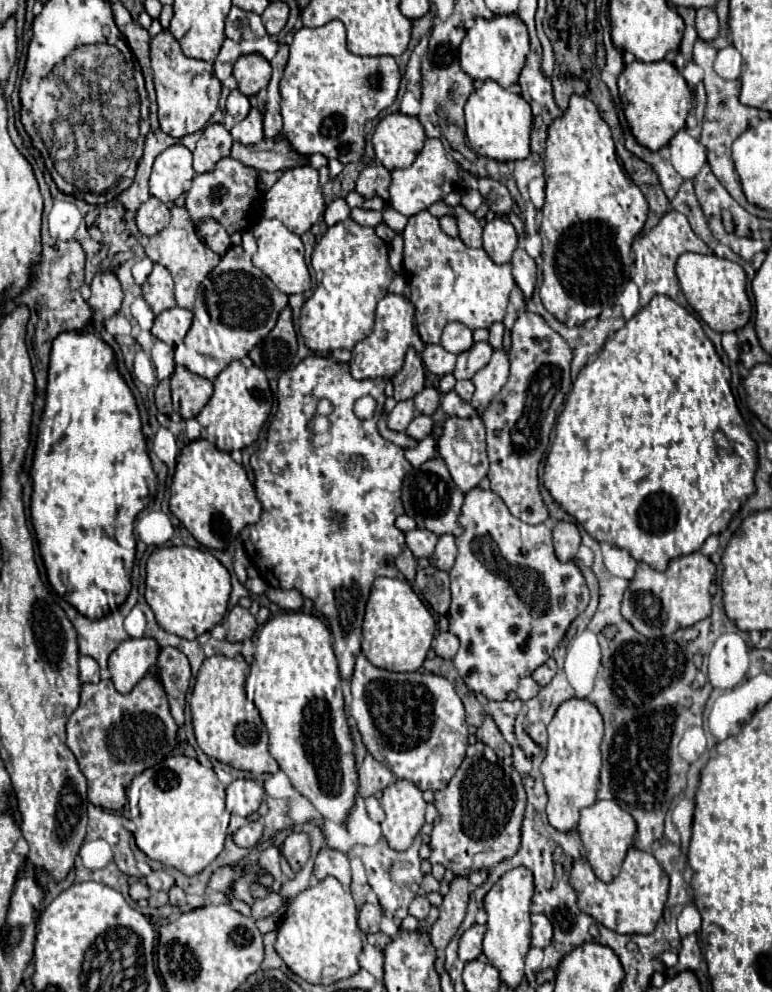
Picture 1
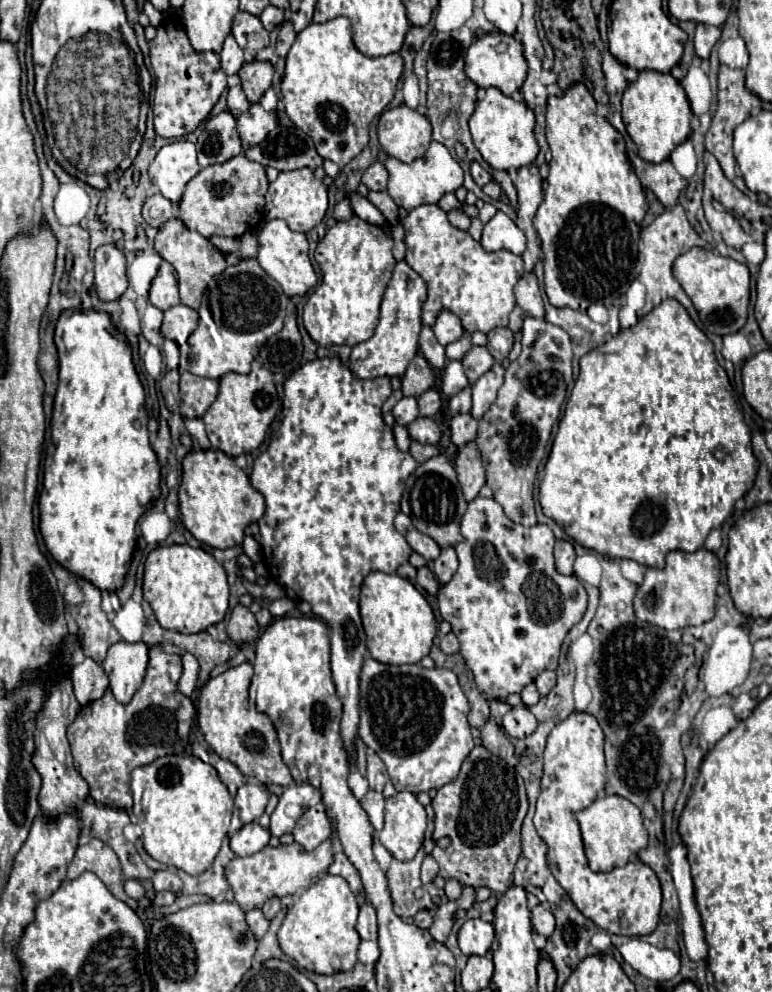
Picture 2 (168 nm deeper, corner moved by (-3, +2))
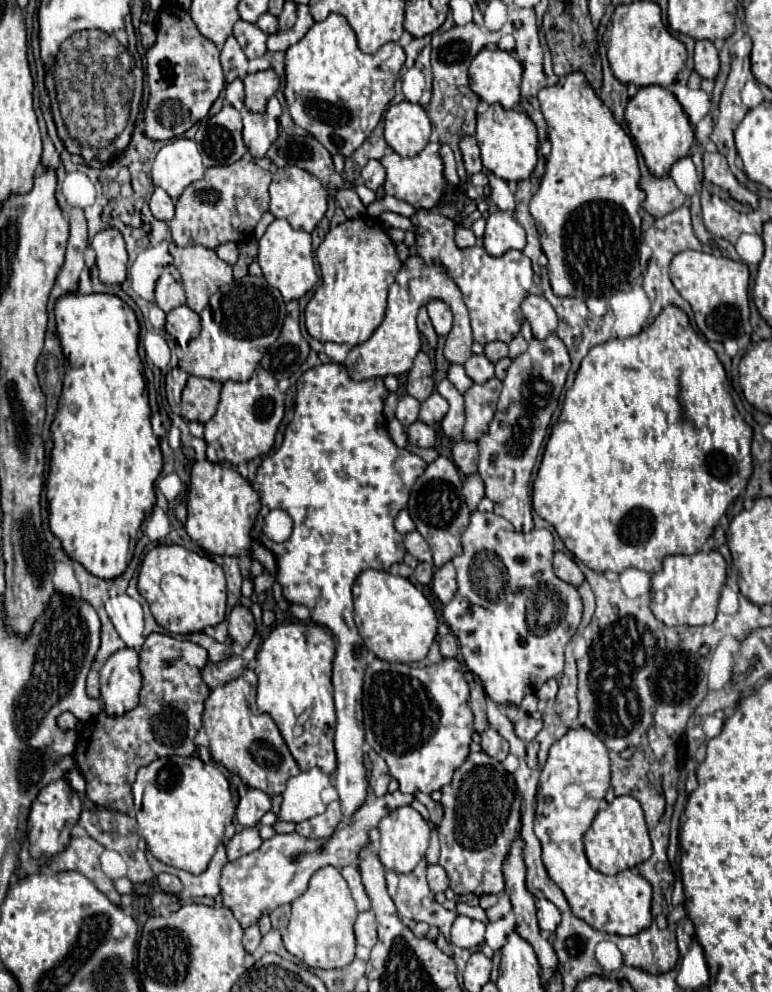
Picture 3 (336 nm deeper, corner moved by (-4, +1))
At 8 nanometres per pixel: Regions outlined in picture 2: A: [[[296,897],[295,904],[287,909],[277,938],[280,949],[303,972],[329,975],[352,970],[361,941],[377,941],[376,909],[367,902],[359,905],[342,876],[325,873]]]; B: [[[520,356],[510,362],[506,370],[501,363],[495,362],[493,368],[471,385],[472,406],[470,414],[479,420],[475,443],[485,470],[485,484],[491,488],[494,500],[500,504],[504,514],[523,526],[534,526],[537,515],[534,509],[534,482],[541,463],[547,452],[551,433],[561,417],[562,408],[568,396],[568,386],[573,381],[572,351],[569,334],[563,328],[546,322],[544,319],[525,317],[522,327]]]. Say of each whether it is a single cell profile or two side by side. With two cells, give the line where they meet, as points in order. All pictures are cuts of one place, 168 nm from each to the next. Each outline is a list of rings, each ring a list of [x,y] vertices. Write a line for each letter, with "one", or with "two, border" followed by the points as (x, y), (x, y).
A: two, border (359, 905), (355, 930), (361, 940)
B: two, border (505, 370), (494, 402), (479, 421)

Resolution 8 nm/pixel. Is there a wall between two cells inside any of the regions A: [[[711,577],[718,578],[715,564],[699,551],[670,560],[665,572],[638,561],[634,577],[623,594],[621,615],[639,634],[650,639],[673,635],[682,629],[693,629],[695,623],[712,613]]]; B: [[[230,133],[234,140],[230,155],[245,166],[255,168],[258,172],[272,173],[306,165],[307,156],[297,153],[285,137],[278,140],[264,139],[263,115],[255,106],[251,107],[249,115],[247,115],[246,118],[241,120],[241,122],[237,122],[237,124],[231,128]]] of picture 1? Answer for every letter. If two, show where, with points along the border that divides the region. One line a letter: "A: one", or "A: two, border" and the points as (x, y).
A: one
B: two, border (264, 139), (252, 144), (234, 141)

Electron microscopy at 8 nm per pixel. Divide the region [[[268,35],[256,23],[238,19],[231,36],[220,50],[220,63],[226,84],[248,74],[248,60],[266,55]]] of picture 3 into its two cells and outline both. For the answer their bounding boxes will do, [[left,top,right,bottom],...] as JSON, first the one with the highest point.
[[232,18,268,60],[220,34,248,84]]

